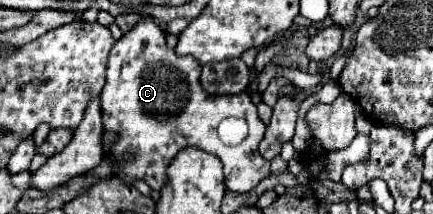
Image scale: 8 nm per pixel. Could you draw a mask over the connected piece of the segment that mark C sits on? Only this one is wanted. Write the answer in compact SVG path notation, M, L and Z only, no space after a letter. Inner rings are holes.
M143 16L137 26L133 26L123 38L115 42L107 62L107 80L101 92L101 112L103 112L103 148L105 154L117 156L115 162L115 176L123 178L131 184L135 178L145 180L153 190L159 190L167 180L165 168L175 158L175 154L185 146L195 146L203 152L215 154L223 162L225 186L235 192L249 192L253 190L265 176L271 174L269 160L265 160L257 146L265 134L265 122L257 116L257 106L253 104L247 92L229 94L229 96L207 96L207 92L199 84L201 66L193 58L177 56L165 44L165 32L153 22L151 16ZM227 116L241 116L249 124L247 138L237 146L227 146L217 136L217 126Z

